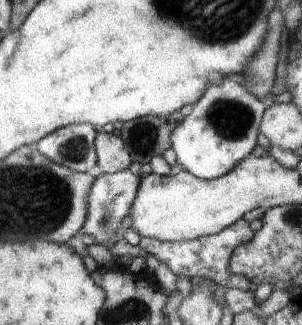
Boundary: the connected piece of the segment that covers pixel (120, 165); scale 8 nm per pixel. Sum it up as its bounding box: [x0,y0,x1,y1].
[94,130,132,174]

